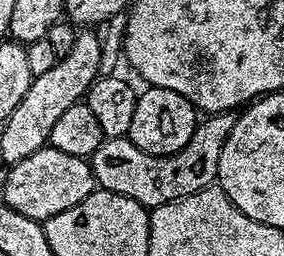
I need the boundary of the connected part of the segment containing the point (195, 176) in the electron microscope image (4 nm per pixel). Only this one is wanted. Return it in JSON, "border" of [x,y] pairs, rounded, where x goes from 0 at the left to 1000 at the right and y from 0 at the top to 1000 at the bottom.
{"border":[[[810,438],[715,457],[683,504],[676,547],[662,547],[662,563],[616,602],[525,602],[479,578],[454,535],[377,539],[310,621],[331,707],[356,738],[451,766],[518,813],[676,766],[729,727],[757,723],[775,594],[789,594],[789,547],[803,547],[817,516],[824,465],[827,449]]]}

